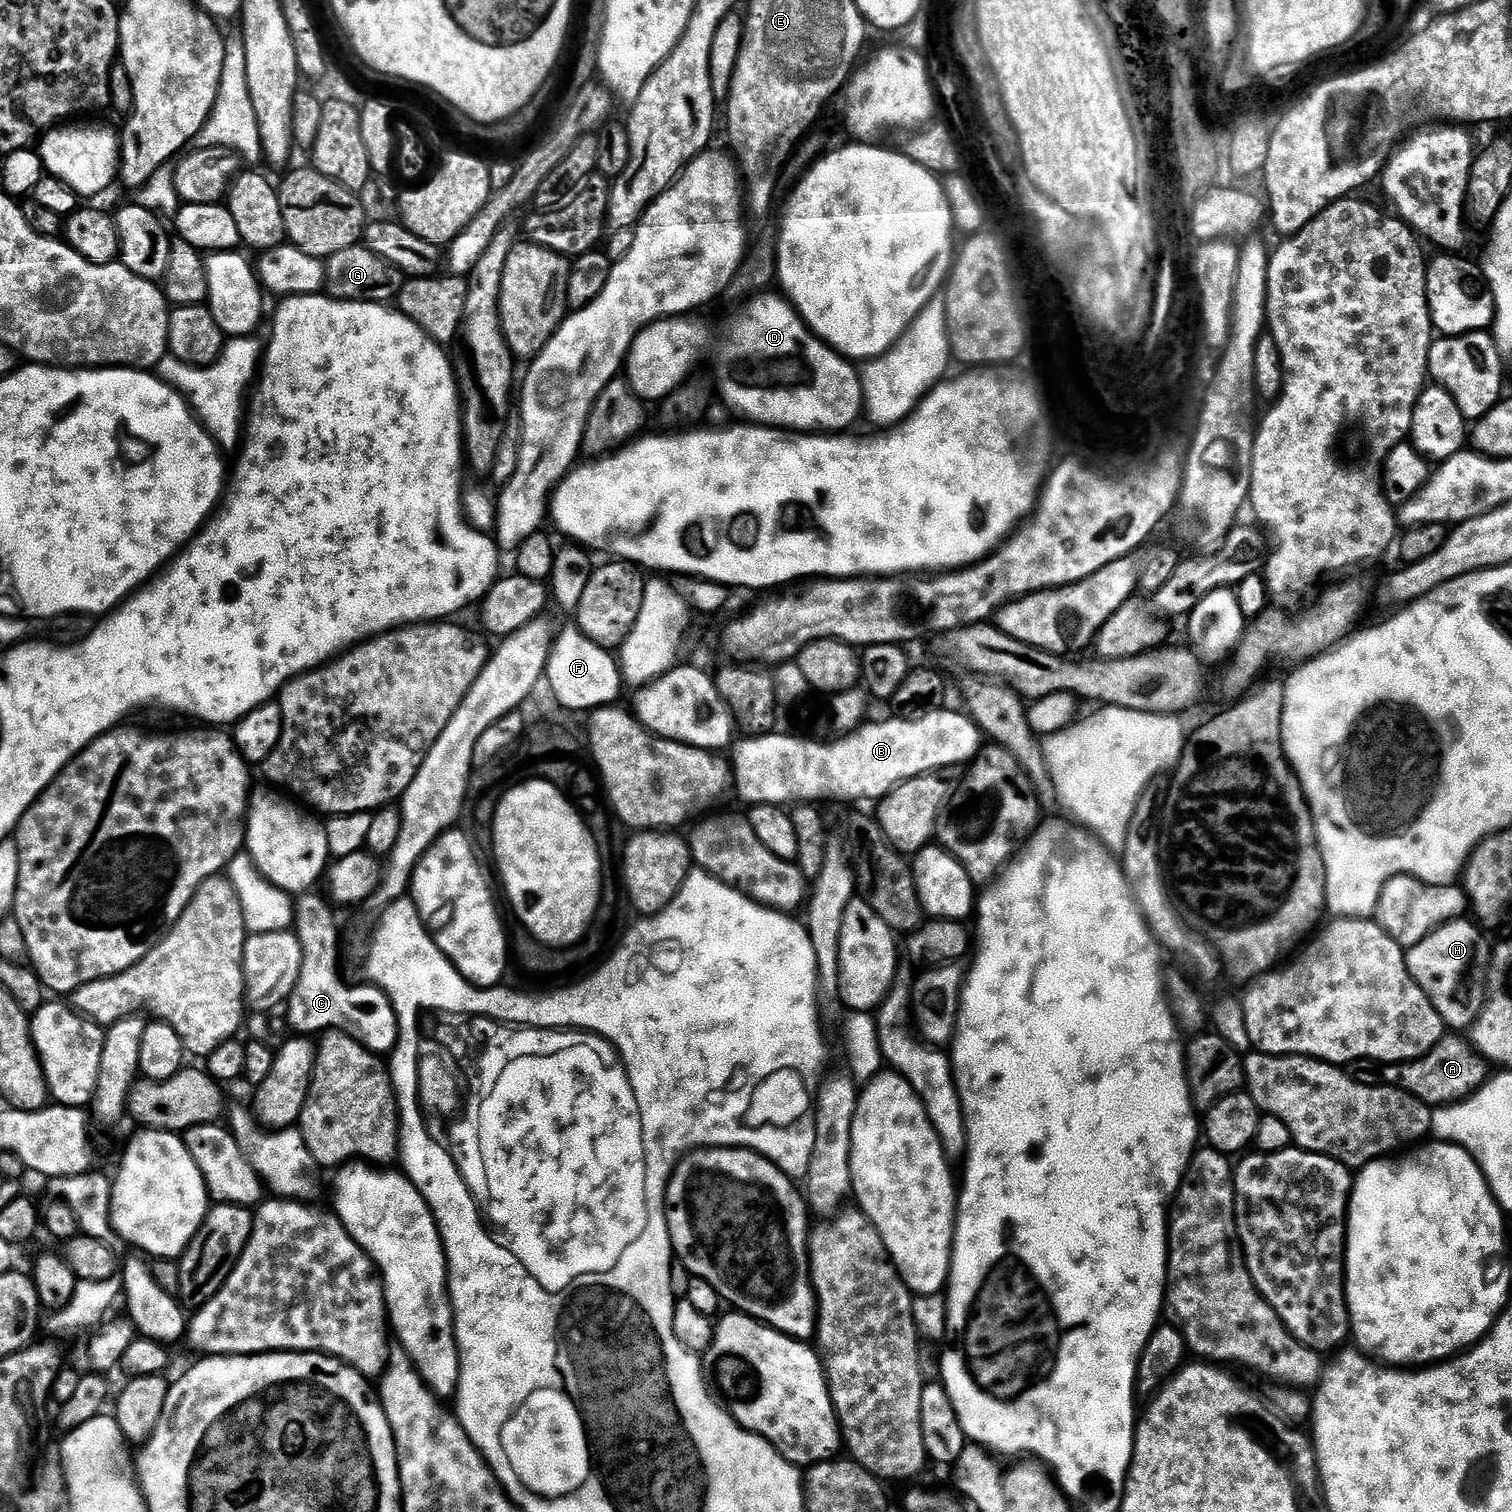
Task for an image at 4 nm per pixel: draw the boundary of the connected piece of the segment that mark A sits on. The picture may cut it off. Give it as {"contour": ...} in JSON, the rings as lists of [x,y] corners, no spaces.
{"contour":[[[1448,1034],[1440,1041],[1434,1050],[1423,1056],[1421,1060],[1409,1060],[1407,1064],[1381,1064],[1379,1060],[1358,1060],[1351,1065],[1350,1074],[1354,1082],[1362,1082],[1366,1086],[1384,1084],[1388,1088],[1400,1088],[1403,1092],[1414,1094],[1422,1102],[1429,1106],[1443,1106],[1445,1104],[1455,1104],[1456,1101],[1464,1099],[1465,1096],[1472,1095],[1476,1089],[1481,1088],[1490,1076],[1490,1065],[1467,1039],[1459,1040],[1459,1035]]]}

